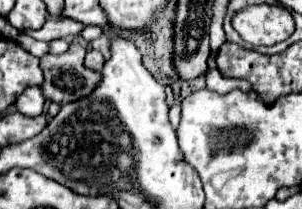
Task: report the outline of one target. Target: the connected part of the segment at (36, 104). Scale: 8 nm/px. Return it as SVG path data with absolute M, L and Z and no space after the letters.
M30 87L26 89L18 101L16 101L16 109L20 113L26 113L28 117L34 117L34 115L42 115L44 113L44 97L42 97L42 89L40 87Z

